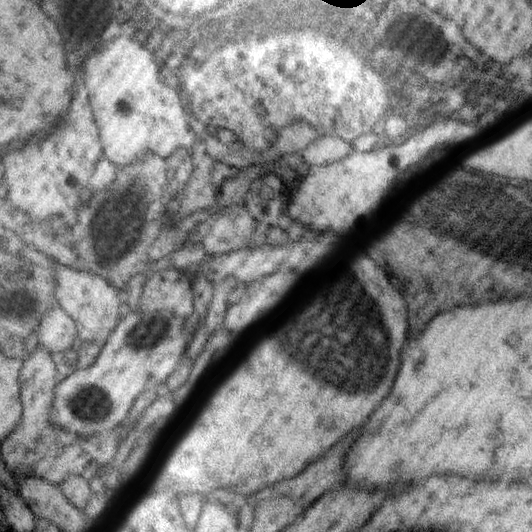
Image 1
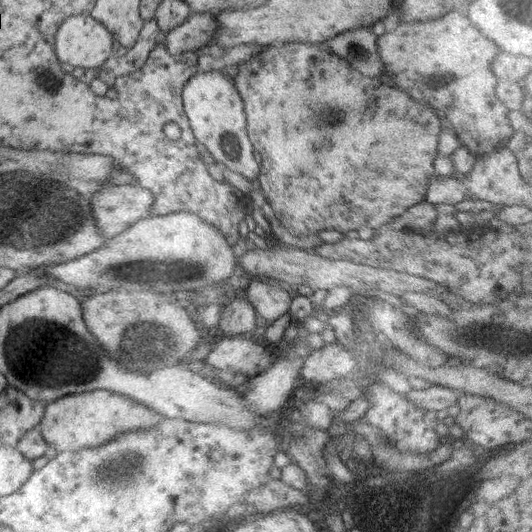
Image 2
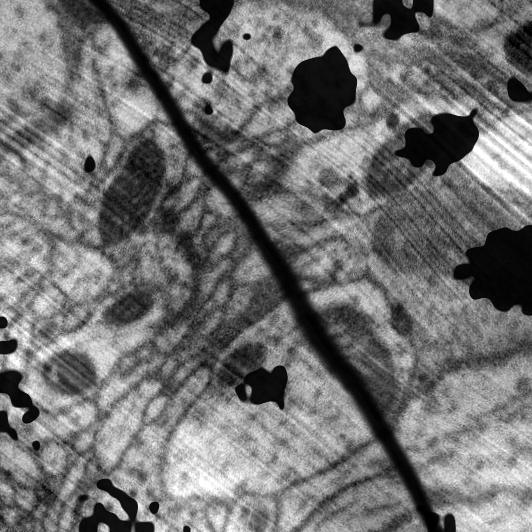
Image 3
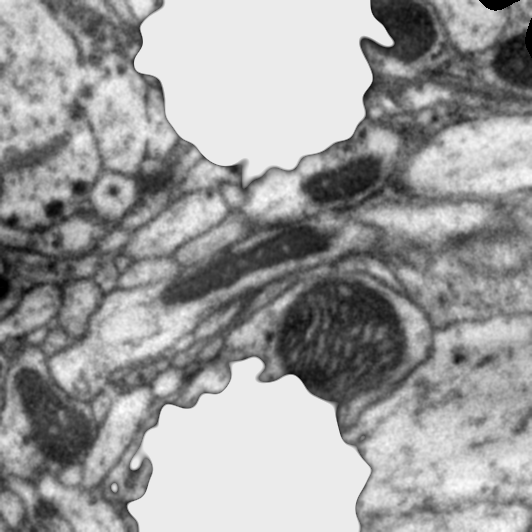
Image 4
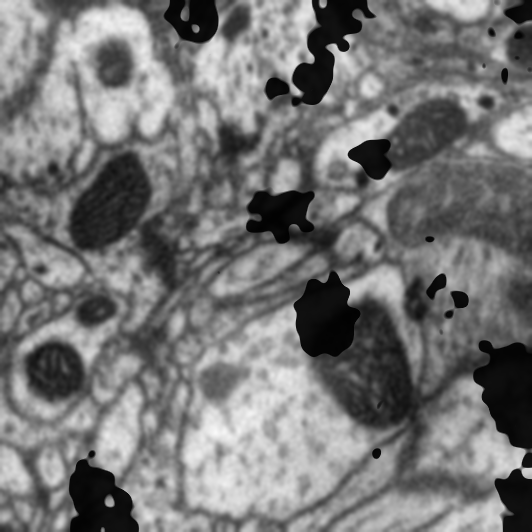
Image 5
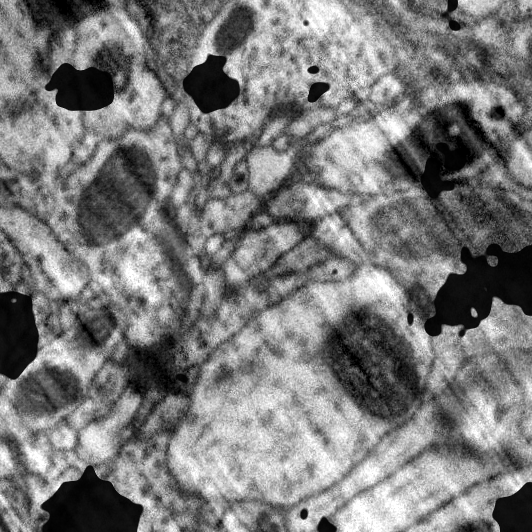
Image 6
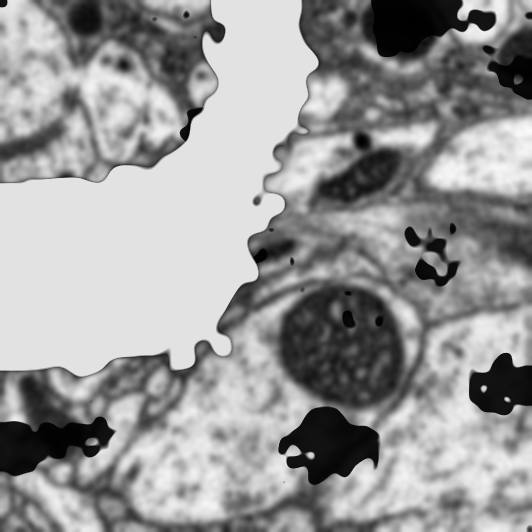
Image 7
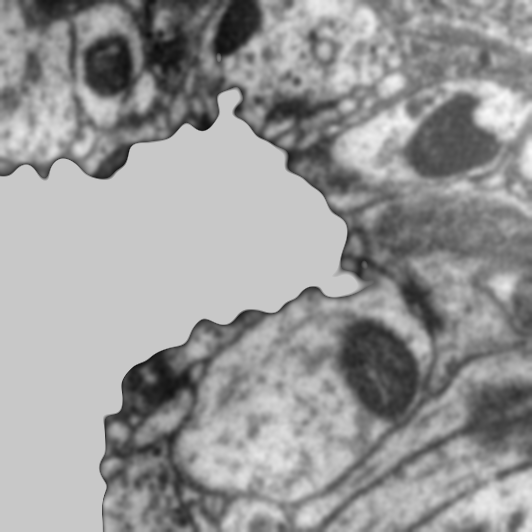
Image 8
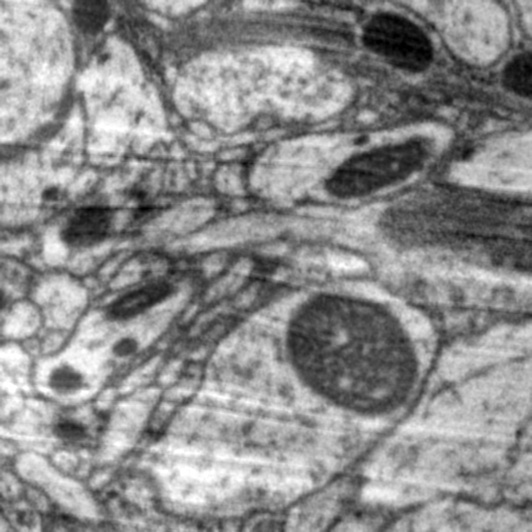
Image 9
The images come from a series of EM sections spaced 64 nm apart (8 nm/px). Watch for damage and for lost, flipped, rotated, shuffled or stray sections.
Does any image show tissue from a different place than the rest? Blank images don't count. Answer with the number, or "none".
2

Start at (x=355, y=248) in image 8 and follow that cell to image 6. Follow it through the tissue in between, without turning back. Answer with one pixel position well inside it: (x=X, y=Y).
(x=309, y=252)

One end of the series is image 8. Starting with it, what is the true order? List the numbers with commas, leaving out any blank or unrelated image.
8, 6, 5, 3, 1, 9, 7, 4

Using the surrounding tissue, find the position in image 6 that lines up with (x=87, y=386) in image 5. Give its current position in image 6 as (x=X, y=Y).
(x=87, y=395)

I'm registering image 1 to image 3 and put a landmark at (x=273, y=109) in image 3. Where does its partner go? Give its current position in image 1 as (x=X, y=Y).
(x=295, y=129)

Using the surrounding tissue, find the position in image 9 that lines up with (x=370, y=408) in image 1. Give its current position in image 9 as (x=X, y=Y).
(x=394, y=429)

